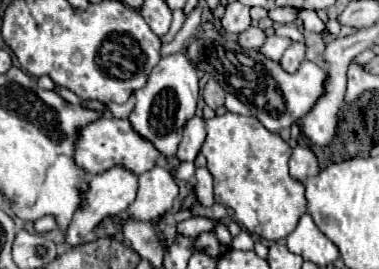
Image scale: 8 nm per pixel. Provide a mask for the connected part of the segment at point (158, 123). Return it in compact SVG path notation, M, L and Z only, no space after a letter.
M181 52L165 56L151 72L151 78L147 80L145 88L135 92L135 98L137 98L137 104L129 116L131 126L139 134L143 134L143 138L151 140L163 156L173 156L177 150L177 144L181 142L185 122L193 118L197 110L199 78L195 68L191 66L191 62L187 62L187 58Z

